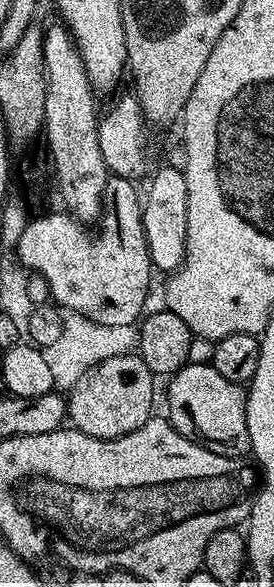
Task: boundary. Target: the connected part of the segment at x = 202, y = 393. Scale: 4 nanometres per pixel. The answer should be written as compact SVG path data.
M187 362L176 374L169 376L166 387L165 414L170 424L188 441L217 455L241 460L251 454L246 420L247 392L239 384L224 381L209 363Z

